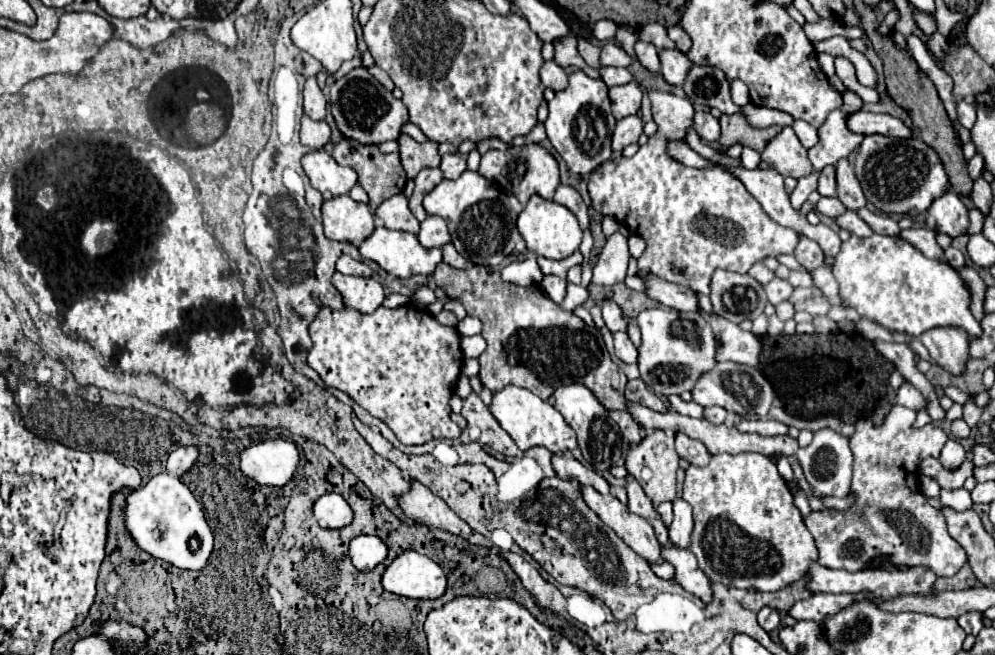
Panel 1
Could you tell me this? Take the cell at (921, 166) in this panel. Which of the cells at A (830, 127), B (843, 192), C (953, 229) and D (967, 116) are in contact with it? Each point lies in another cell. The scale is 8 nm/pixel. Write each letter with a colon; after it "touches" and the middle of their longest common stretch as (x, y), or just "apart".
A: touches (860, 142)
B: touches (859, 183)
C: touches (934, 200)
D: apart

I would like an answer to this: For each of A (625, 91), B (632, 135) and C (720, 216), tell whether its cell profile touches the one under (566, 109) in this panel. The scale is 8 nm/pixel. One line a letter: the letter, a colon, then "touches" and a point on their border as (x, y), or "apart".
A: touches (610, 105)
B: touches (611, 138)
C: touches (598, 166)

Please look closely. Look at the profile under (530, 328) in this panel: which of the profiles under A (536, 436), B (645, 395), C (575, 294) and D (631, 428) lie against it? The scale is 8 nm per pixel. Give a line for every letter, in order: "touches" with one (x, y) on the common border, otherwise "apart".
A: touches (523, 388)
B: touches (624, 391)
C: touches (563, 309)
D: touches (616, 409)

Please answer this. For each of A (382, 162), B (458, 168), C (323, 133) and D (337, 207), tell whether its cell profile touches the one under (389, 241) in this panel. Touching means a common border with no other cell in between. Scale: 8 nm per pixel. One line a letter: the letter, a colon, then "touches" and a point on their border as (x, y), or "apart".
A: apart
B: apart
C: apart
D: touches (366, 237)

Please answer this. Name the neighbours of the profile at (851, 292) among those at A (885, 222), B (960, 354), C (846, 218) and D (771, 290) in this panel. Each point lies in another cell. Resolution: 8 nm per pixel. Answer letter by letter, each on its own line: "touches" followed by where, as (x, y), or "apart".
A: touches (886, 235)
B: touches (944, 326)
C: touches (861, 236)
D: apart

